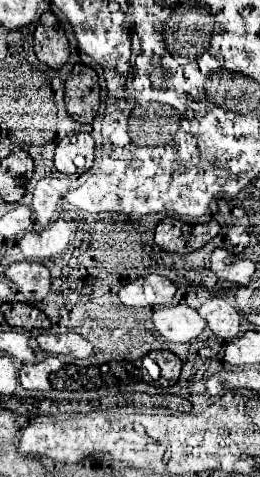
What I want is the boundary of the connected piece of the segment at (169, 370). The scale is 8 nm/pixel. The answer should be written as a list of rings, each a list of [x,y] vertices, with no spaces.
[[[151,351],[149,357],[161,367],[161,377],[165,375],[167,379],[177,379],[179,377],[179,369],[181,369],[181,361],[177,355],[171,355],[171,357],[163,357],[165,351]]]

